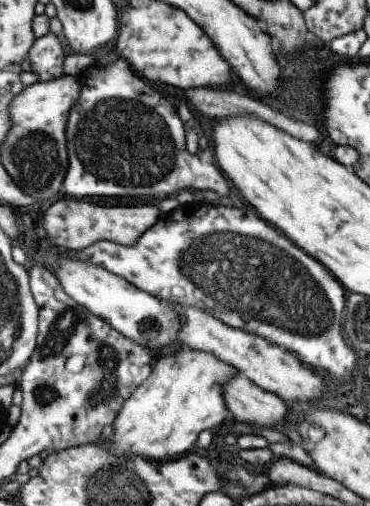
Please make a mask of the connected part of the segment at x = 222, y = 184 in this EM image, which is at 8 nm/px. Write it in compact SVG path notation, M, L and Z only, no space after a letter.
M118 57L114 63L108 63L108 65L93 65L77 75L77 77L80 78L81 85L79 98L76 100L75 106L72 106L65 129L69 164L63 181L62 197L66 197L66 195L78 195L78 197L88 197L88 195L100 195L100 197L102 195L168 195L168 193L173 193L174 195L180 190L192 192L197 189L216 191L223 196L227 195L232 189L230 187L231 181L225 176L223 170L220 169L219 162L216 161L213 142L210 142L211 146L205 150L190 153L187 150L187 133L184 132L184 122L180 120L178 112L172 107L172 103L165 96L162 96L160 92L157 92L153 84L138 77L125 59Z

